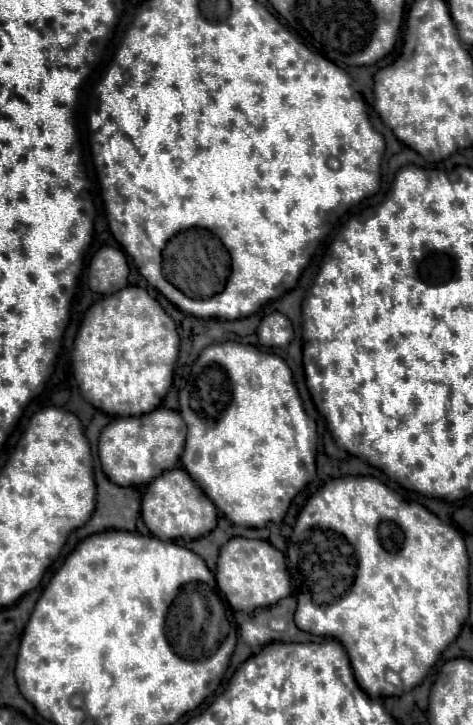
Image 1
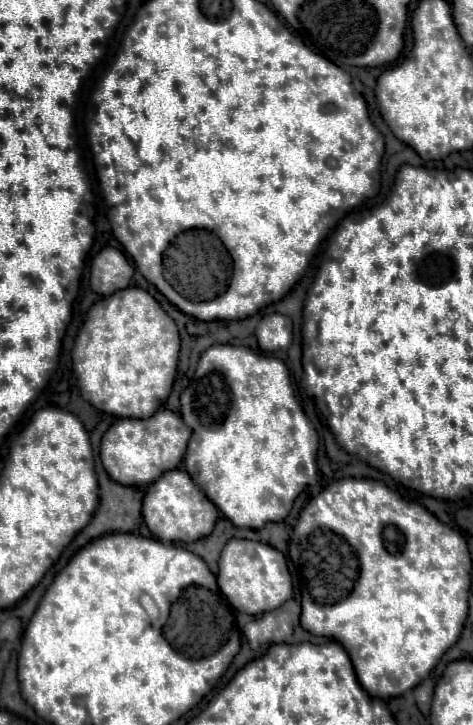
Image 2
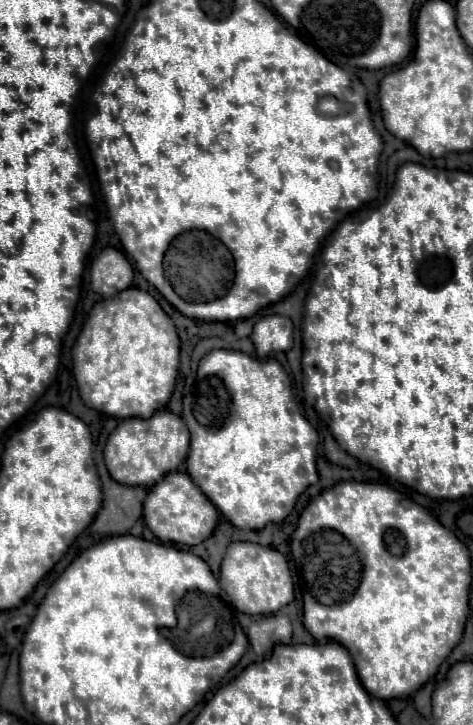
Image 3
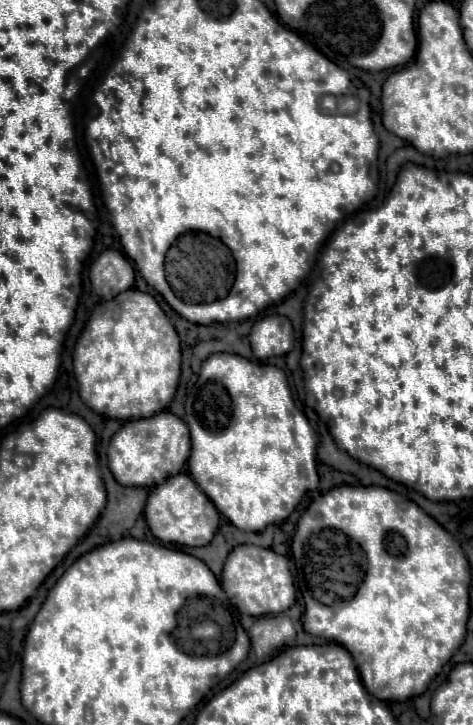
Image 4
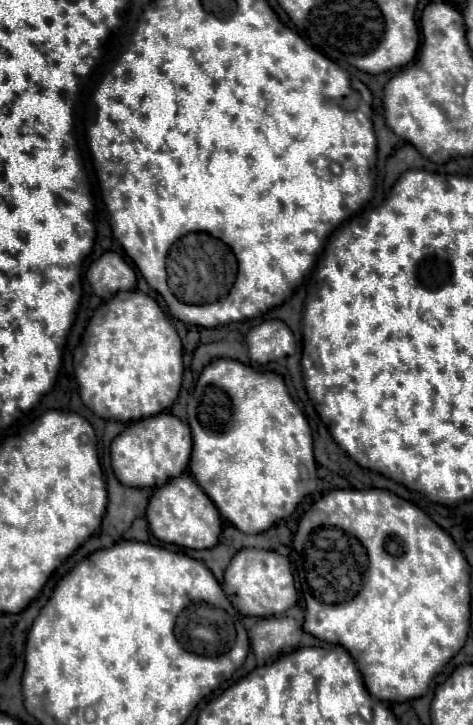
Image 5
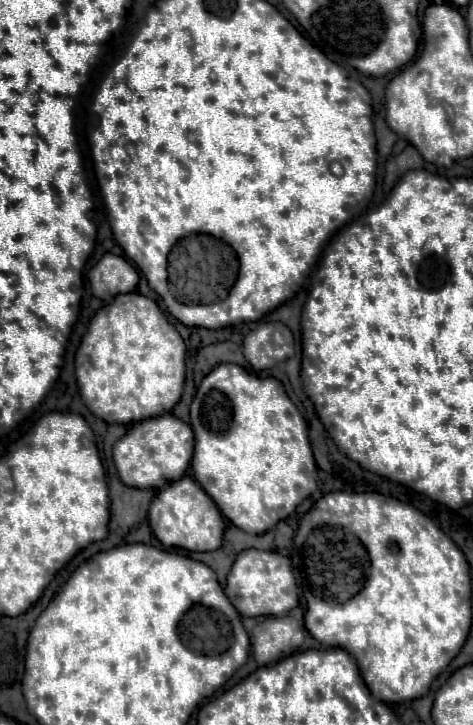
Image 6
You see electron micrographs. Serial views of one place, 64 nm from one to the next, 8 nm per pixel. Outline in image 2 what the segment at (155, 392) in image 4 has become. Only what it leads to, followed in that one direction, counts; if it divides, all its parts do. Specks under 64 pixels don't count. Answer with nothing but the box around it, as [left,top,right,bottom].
[72,286,180,418]

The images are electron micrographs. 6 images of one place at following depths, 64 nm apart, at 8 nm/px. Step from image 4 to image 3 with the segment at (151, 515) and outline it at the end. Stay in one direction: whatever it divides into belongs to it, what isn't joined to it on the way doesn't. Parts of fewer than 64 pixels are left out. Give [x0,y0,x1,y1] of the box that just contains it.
[144,472,218,546]

